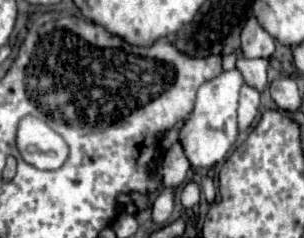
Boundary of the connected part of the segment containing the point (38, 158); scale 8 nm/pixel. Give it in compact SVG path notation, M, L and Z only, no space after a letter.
M25 116L17 130L17 148L39 170L57 170L69 156L65 140L35 116Z

